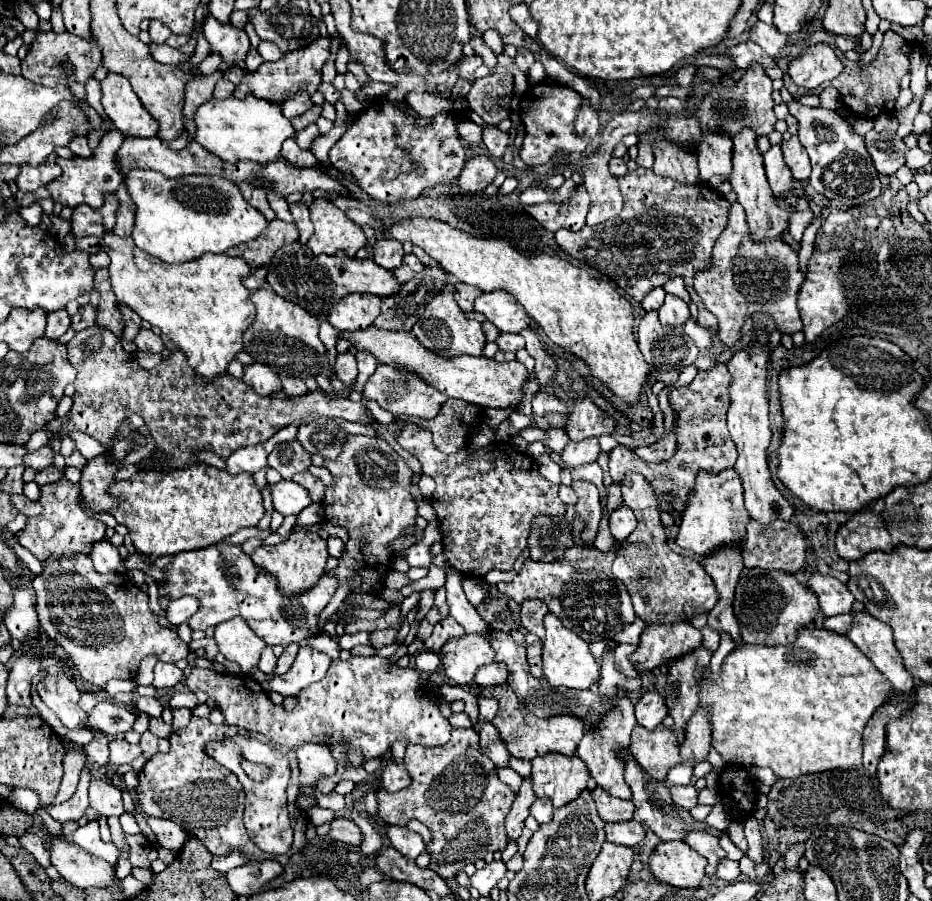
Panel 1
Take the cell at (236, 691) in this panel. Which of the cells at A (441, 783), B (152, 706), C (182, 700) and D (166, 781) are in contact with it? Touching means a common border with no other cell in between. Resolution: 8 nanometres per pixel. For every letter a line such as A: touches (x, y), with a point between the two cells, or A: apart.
A: touches (433, 746)
B: apart
C: touches (188, 689)
D: touches (238, 727)

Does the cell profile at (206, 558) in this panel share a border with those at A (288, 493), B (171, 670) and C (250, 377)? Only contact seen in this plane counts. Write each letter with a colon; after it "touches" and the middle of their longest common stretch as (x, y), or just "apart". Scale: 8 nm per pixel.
A: apart
B: apart
C: apart

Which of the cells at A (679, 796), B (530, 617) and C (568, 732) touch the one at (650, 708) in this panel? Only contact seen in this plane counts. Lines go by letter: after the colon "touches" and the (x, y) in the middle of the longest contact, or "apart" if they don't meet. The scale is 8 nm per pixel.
A: apart
B: apart
C: apart

